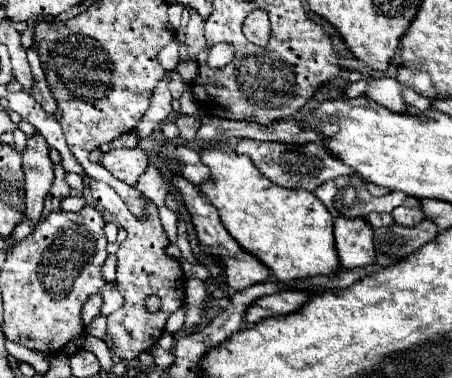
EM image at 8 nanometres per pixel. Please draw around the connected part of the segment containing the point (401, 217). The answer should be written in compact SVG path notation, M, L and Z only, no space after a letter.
M410 196L404 200L404 204L392 210L392 216L394 216L394 222L400 226L416 226L420 224L420 220L424 220L420 200L410 198Z

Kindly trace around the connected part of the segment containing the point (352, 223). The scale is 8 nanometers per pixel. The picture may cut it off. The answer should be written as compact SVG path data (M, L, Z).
M336 218L334 246L338 252L340 270L364 268L374 264L372 228L362 218Z

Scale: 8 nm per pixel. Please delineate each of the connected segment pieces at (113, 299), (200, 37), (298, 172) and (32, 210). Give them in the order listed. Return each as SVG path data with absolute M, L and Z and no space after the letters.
M106 284L106 288L102 288L102 298L104 298L104 304L102 304L102 314L104 316L108 316L110 312L118 310L122 306L122 302L124 302L122 294L110 284Z
M192 10L188 26L184 30L184 44L188 46L188 58L196 60L196 56L204 50L204 18Z
M240 140L236 144L238 154L248 154L254 166L274 184L282 188L306 188L316 190L324 180L332 180L336 176L348 176L354 170L344 162L334 158L320 142L308 144L282 144L282 142L258 142L258 140Z
M36 134L28 138L26 148L22 150L22 170L26 180L26 220L38 222L44 208L44 198L54 182L52 160L48 156L48 142Z

